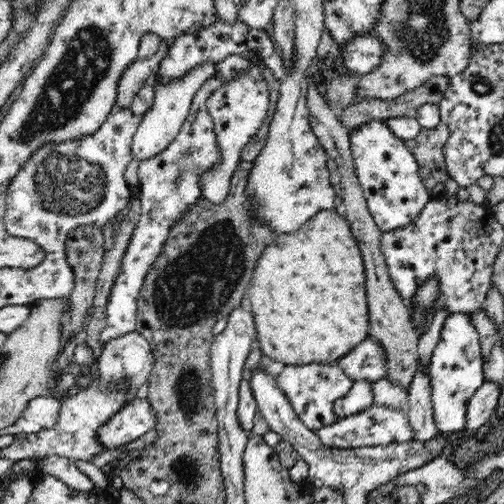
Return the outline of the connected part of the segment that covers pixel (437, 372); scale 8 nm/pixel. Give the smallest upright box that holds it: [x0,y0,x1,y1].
[429,313,485,434]

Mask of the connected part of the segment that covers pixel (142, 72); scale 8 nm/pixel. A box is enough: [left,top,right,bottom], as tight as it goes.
[115,40,166,109]

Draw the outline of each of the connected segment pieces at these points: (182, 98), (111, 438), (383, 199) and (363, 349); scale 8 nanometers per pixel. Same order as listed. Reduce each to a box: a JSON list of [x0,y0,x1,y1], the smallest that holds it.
[[131,62,215,161],[98,396,156,448],[350,121,432,231],[336,335,389,381]]

